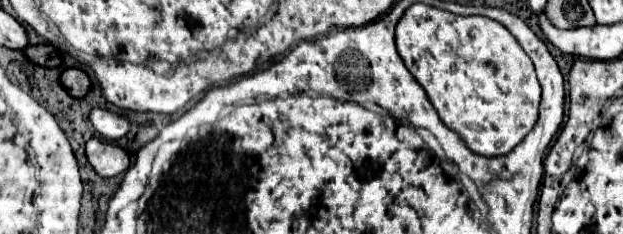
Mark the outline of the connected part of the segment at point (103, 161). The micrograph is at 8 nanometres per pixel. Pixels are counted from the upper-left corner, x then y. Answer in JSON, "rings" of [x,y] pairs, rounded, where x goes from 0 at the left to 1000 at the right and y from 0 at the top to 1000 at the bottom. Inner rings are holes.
{"rings":[[[143,594],[140,628],[136,628],[136,662],[140,662],[140,688],[149,714],[149,731],[165,765],[188,756],[191,739],[207,722],[204,645],[188,620],[165,611],[162,594]]]}

